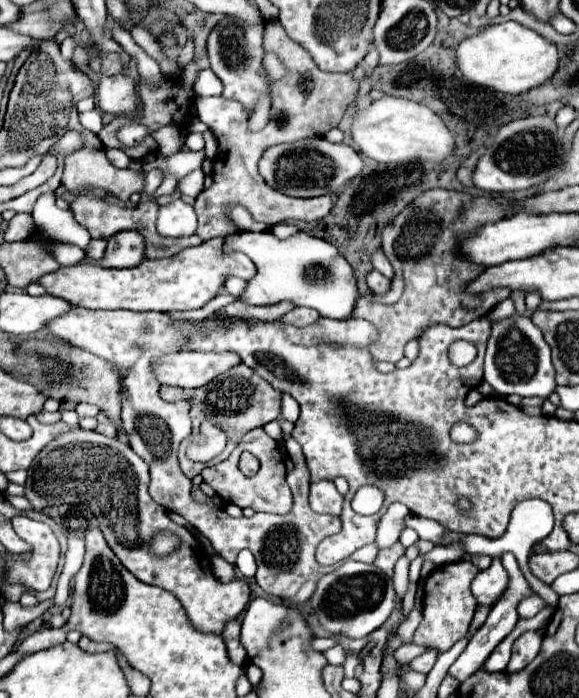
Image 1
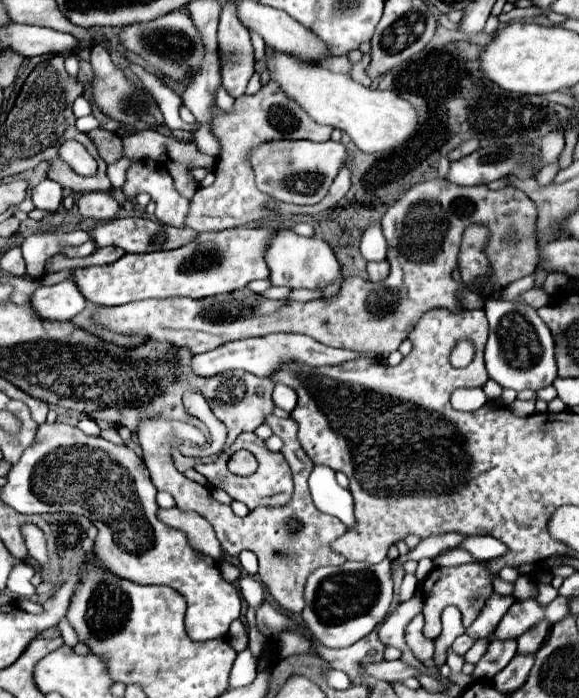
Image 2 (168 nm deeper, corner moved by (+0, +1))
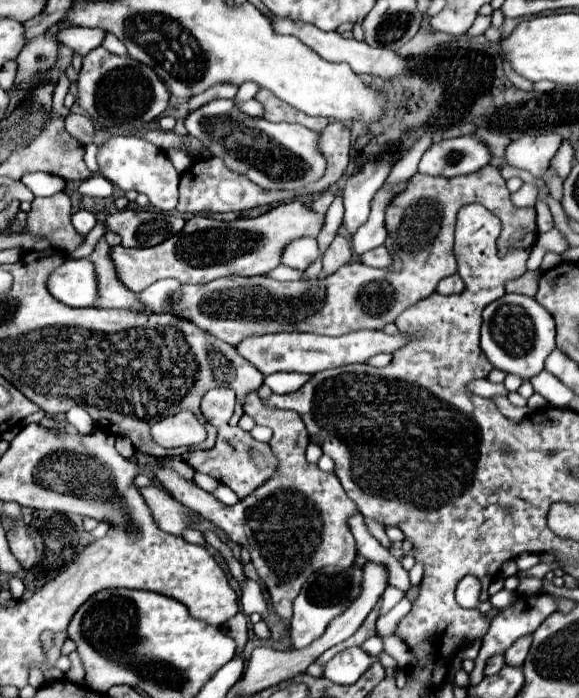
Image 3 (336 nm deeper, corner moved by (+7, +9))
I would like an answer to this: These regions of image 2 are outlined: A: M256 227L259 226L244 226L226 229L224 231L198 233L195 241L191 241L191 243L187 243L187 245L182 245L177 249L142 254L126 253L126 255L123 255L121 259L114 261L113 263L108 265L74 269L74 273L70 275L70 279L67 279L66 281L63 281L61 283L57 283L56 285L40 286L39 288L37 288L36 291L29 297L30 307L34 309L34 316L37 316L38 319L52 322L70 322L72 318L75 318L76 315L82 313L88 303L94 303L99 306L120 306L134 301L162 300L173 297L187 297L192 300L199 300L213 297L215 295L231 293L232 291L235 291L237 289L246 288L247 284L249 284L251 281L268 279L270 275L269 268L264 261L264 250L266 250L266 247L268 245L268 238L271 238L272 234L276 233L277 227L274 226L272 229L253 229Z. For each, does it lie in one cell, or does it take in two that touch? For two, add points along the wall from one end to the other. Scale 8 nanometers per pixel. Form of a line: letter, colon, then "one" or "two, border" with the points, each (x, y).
A: two, border (70, 280), (74, 282), (88, 302)

